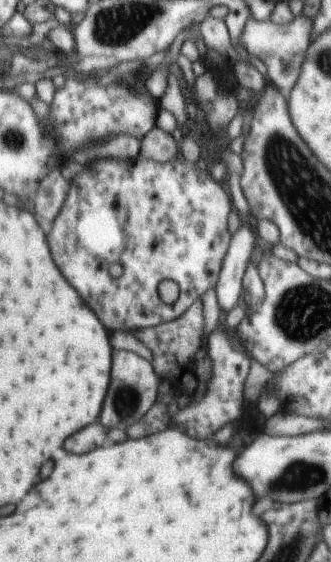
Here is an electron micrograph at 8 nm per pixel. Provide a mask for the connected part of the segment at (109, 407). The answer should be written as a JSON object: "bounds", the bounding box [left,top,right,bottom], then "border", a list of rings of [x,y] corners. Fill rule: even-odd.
{"bounds":[99,351,161,429],"border":[[[115,351],[113,367],[111,367],[111,383],[109,383],[109,391],[105,395],[105,401],[103,401],[99,421],[105,427],[117,427],[117,429],[129,427],[129,423],[135,423],[137,419],[141,419],[157,401],[160,383],[161,380],[156,375],[151,362],[131,351]],[[131,403],[135,403],[135,409],[123,407],[123,405],[131,405]]]}

